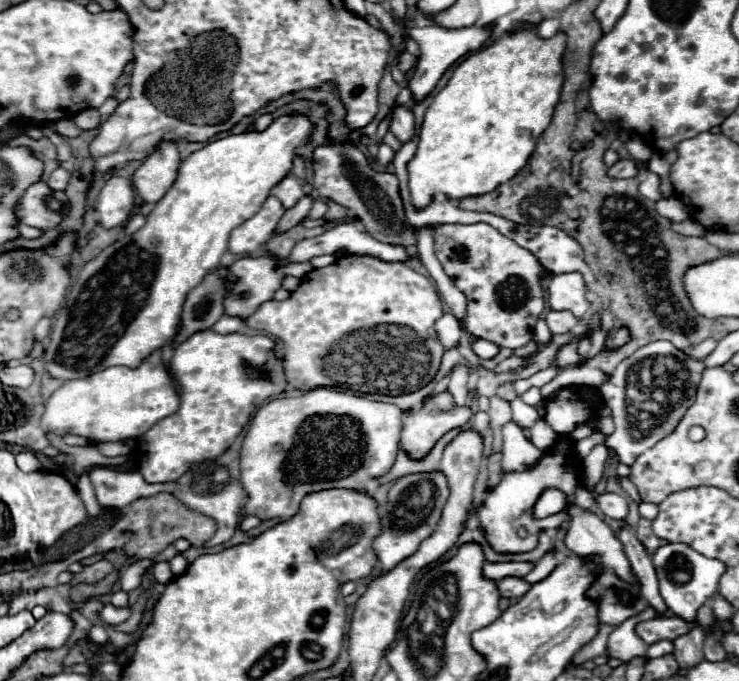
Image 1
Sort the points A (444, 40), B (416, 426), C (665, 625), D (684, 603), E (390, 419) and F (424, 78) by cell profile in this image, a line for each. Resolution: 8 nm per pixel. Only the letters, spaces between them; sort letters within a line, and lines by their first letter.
A F
B
C
D
E

